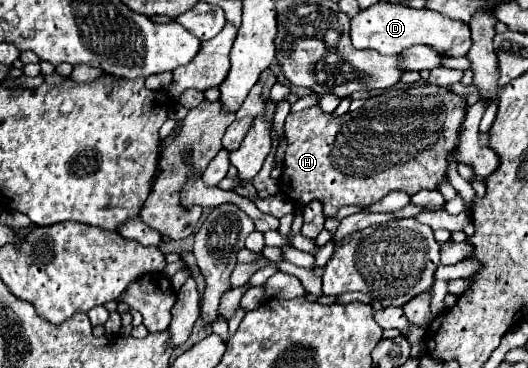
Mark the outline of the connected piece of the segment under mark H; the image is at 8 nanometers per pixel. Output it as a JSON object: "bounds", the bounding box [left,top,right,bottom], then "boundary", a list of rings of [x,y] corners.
{"bounds":[279,83,465,217],"boundary":[[[425,83],[369,97],[363,107],[341,117],[327,115],[319,107],[289,113],[285,121],[289,147],[279,189],[301,207],[313,199],[321,201],[325,217],[343,205],[367,207],[389,191],[415,195],[421,189],[439,189],[441,181],[447,181],[447,167],[461,137],[465,107],[461,95]]]}

